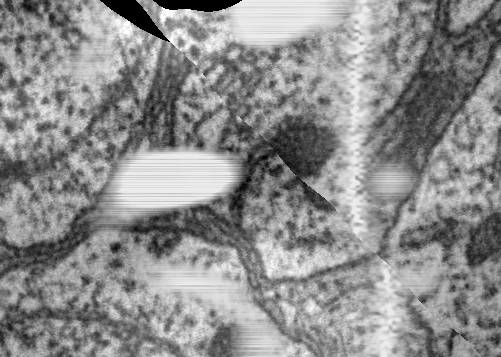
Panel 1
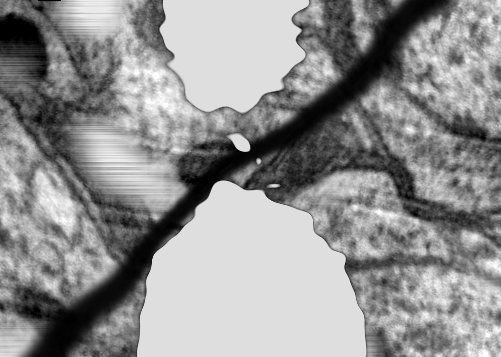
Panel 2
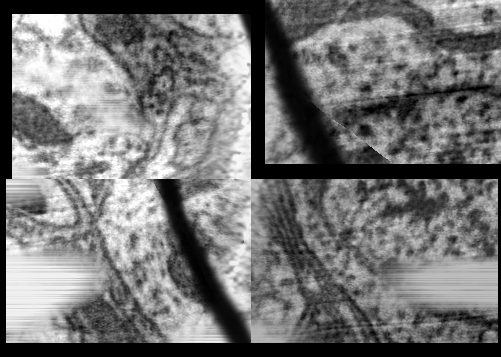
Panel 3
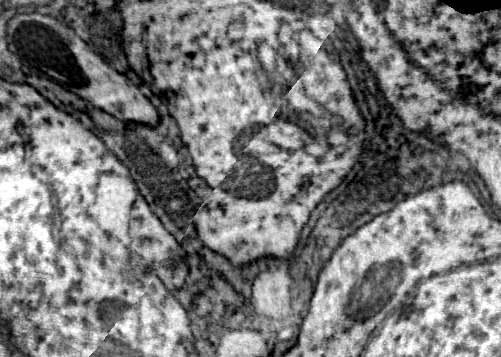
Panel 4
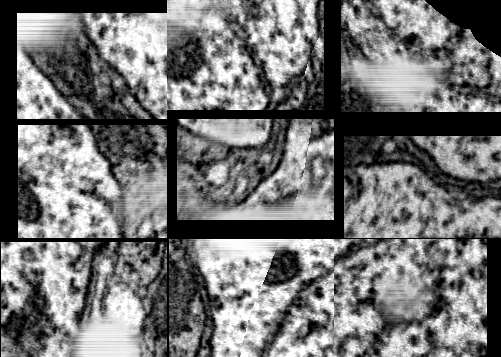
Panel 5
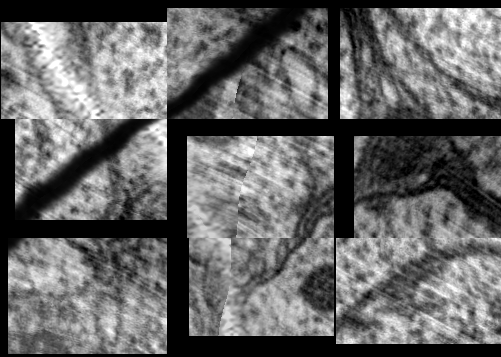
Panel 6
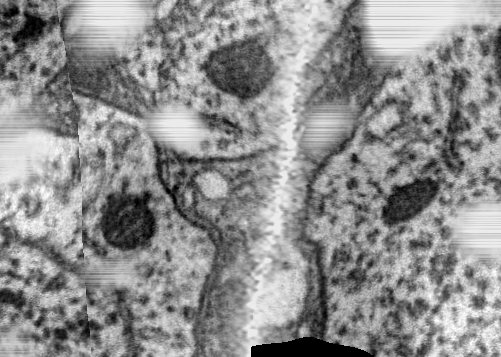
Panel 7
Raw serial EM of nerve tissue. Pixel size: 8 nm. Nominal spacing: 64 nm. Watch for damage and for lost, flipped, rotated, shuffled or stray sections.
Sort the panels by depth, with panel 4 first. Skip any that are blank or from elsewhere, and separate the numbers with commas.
4, 2, 3, 7, 5, 1, 6

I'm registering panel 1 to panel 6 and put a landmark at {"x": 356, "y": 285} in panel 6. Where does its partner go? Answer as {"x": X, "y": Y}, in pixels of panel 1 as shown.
{"x": 184, "y": 339}

